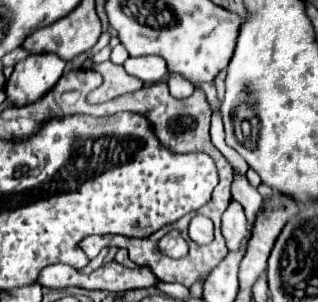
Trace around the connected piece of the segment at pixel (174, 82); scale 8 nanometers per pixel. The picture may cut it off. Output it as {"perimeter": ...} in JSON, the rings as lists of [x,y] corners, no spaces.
{"perimeter":[[[171,72],[169,74],[169,80],[167,80],[167,84],[169,84],[169,90],[171,90],[171,94],[175,96],[175,98],[187,98],[189,96],[189,92],[191,90],[187,90],[187,84],[191,84],[189,80],[185,80],[181,74],[175,74],[175,72]]]}

